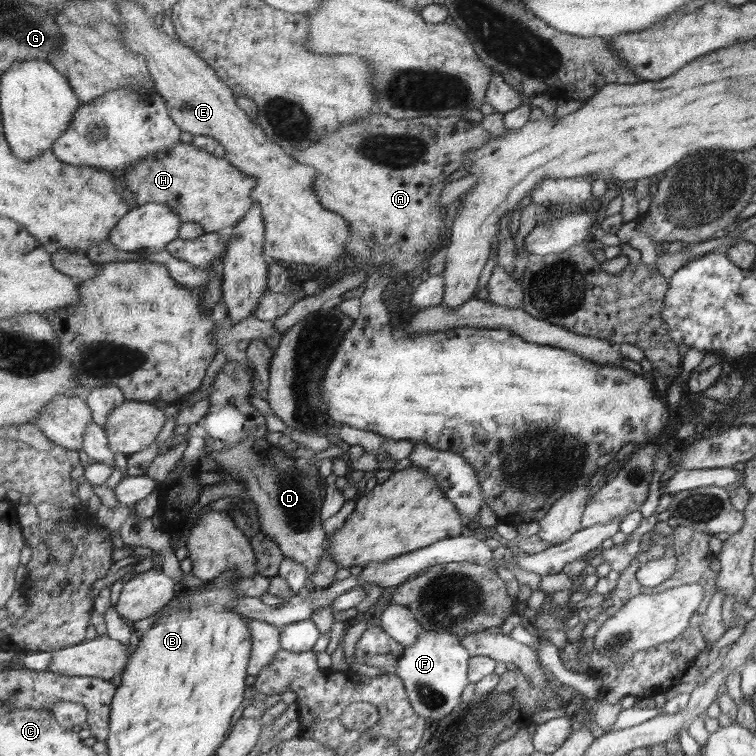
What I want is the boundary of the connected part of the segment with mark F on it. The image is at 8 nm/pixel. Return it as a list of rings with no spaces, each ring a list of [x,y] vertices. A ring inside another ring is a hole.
[[[423,627],[419,630],[417,642],[400,655],[396,672],[419,716],[435,725],[458,709],[460,694],[469,680],[470,656],[456,634],[446,630],[424,630]]]

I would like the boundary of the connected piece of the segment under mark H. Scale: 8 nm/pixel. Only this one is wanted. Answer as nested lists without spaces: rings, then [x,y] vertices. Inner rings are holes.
[[[179,142],[174,149],[167,150],[167,153],[158,153],[152,158],[144,158],[139,165],[132,166],[130,170],[124,170],[123,187],[133,195],[133,200],[138,205],[154,202],[169,206],[182,222],[196,222],[202,226],[205,233],[227,233],[234,226],[238,226],[255,206],[252,189],[255,189],[256,185],[258,183],[254,178],[244,175],[226,159],[216,158],[215,155],[199,150],[199,147],[192,143]]]

